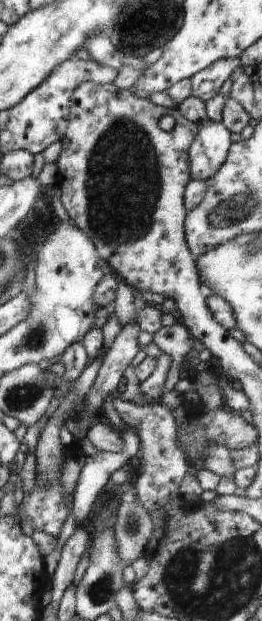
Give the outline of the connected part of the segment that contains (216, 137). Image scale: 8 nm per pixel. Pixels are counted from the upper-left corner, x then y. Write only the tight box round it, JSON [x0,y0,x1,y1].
[189,119,233,180]

